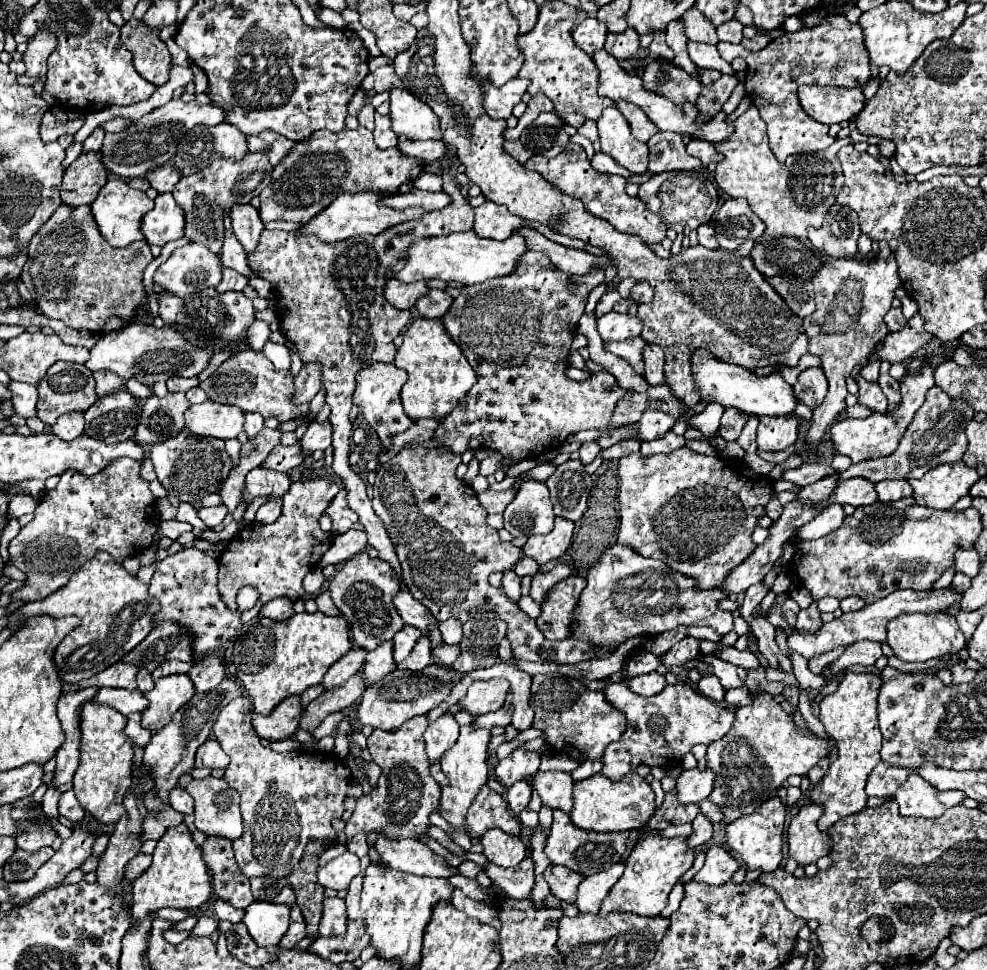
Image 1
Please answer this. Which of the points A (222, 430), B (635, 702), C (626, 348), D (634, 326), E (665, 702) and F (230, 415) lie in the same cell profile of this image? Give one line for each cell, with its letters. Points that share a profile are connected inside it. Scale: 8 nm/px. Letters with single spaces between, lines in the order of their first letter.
A F
B E
C
D

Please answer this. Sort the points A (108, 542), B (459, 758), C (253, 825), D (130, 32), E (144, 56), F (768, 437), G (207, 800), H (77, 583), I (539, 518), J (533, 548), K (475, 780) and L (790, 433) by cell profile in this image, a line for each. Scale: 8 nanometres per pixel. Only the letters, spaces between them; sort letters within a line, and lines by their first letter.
A
B K
C
D E
F L
G
H
I
J

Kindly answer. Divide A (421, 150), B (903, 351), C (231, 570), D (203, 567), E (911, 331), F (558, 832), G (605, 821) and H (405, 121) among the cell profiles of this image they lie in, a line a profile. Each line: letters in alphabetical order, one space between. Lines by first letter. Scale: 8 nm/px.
A
B E
C
D
F
G
H

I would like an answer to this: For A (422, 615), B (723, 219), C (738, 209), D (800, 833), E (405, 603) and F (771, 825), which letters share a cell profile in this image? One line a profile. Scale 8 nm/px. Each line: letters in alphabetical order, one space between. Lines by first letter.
A E
B C
D
F

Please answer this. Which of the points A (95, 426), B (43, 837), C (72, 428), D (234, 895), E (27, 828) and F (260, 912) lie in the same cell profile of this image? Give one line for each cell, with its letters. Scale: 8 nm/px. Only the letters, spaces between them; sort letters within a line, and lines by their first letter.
A
B E
C
D
F

